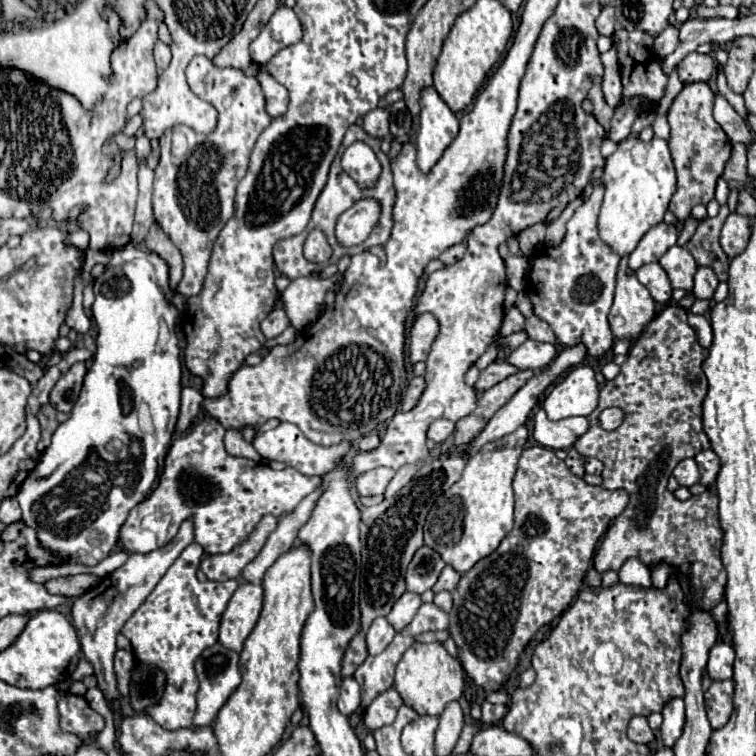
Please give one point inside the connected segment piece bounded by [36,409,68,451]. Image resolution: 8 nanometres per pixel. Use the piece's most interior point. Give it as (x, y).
(49, 419)

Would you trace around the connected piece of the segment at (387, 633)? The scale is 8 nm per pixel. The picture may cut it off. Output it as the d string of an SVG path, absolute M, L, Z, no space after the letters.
M378 617L372 621L368 633L366 633L366 645L368 645L368 653L370 655L378 655L380 651L386 649L386 645L394 639L396 631L394 627L384 619L384 617Z

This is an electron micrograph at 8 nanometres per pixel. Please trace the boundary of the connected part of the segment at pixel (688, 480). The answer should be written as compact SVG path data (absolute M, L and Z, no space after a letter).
M684 459L684 461L680 461L680 463L676 465L676 469L674 469L674 477L678 479L678 483L680 483L682 487L692 487L692 485L696 485L698 479L700 479L696 461L694 461L694 459Z

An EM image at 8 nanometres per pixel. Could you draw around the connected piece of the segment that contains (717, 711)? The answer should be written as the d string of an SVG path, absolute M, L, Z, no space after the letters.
M714 681L710 689L706 691L706 715L712 725L712 729L720 729L728 723L728 717L732 715L732 695L734 695L734 683L728 681Z

